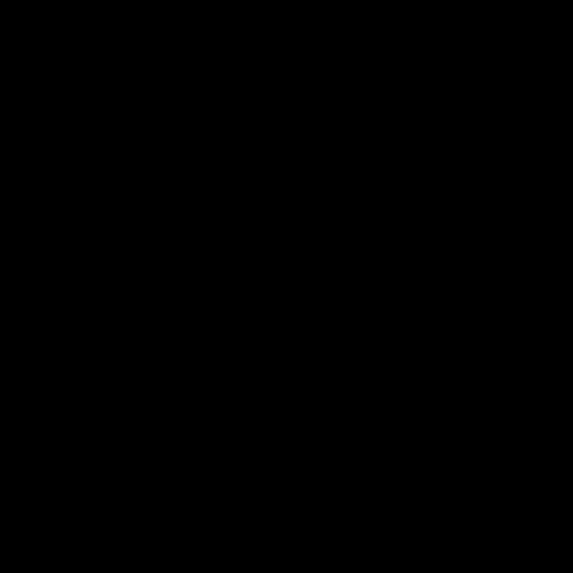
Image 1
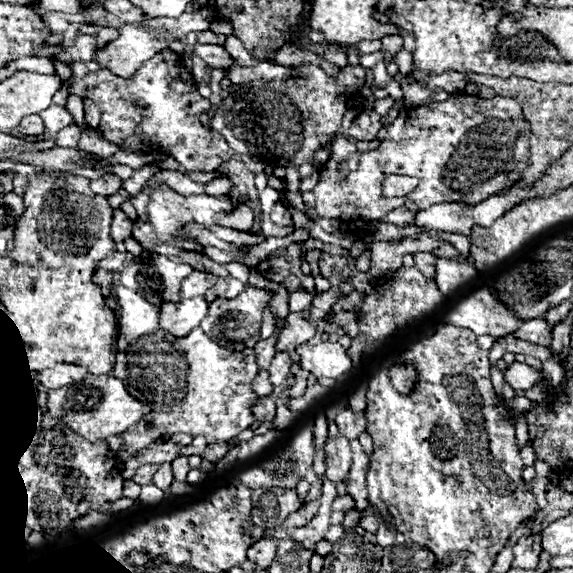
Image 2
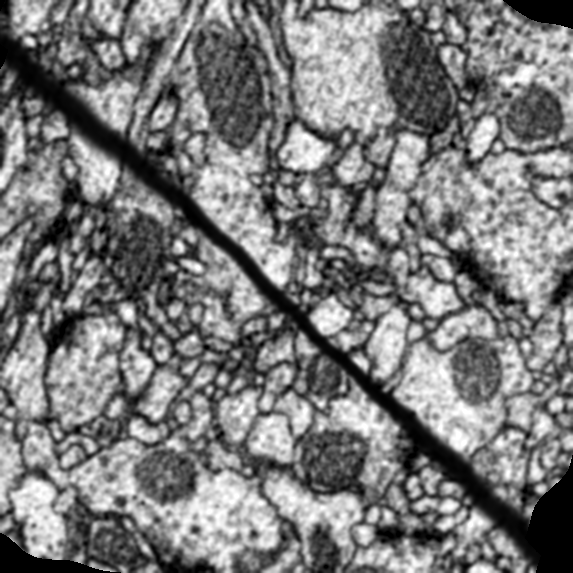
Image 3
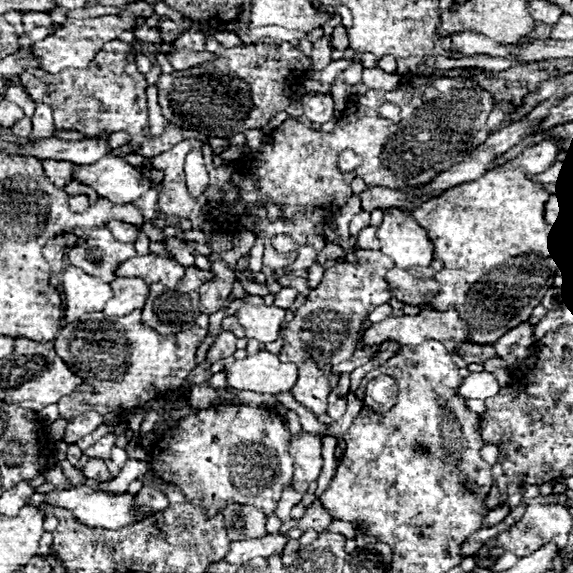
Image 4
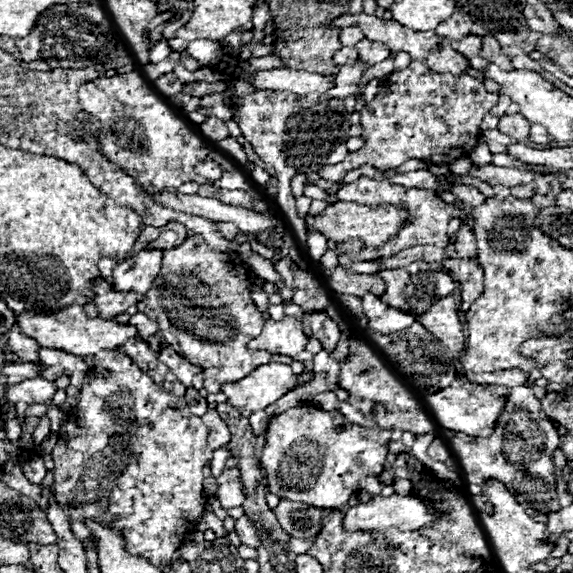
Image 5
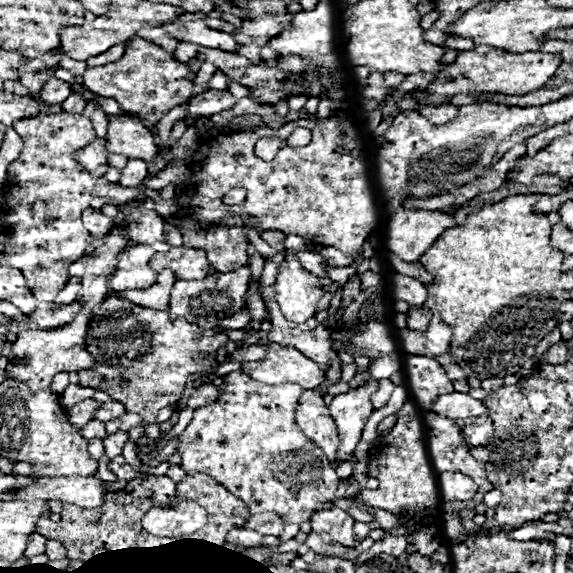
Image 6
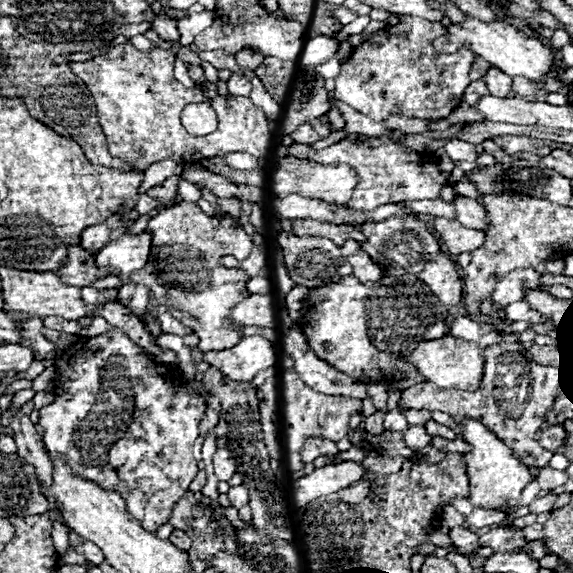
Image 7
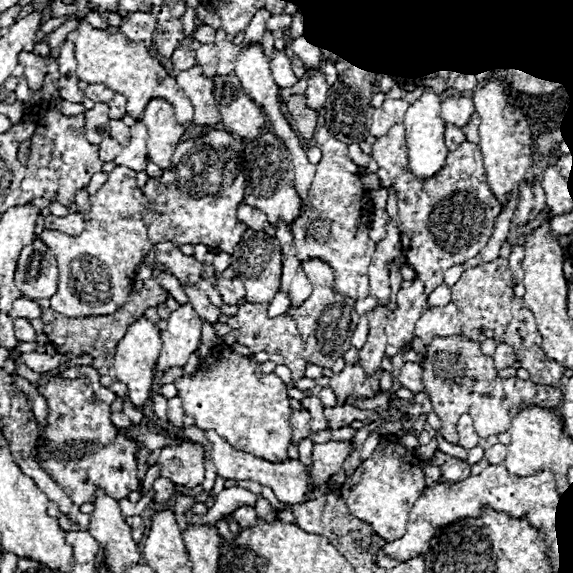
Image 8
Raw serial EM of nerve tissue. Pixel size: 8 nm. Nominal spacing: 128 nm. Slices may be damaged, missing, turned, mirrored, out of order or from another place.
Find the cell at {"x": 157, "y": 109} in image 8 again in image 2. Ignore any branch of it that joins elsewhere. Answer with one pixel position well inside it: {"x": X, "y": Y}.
{"x": 99, "y": 408}

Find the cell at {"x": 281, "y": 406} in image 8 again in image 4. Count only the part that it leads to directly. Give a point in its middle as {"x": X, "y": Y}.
{"x": 326, "y": 332}

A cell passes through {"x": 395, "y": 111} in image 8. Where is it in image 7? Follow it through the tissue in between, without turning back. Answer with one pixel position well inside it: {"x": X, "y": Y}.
{"x": 457, "y": 150}

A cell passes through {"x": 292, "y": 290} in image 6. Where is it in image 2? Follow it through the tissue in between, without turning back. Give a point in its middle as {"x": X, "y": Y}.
{"x": 329, "y": 360}

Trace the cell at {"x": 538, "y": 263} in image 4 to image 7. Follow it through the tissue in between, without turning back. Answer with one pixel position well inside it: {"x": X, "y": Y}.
{"x": 55, "y": 193}

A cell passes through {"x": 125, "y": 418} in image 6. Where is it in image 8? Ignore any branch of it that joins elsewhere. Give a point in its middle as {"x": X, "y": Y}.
{"x": 108, "y": 150}

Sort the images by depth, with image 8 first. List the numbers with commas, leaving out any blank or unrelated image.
8, 7, 5, 2, 4, 3, 6

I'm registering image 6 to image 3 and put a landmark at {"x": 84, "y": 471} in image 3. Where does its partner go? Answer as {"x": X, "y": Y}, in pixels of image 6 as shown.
{"x": 52, "y": 102}

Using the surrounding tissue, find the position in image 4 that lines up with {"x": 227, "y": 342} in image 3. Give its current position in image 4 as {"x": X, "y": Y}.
{"x": 158, "y": 212}

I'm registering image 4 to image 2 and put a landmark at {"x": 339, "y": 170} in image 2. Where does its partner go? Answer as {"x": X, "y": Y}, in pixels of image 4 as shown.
{"x": 288, "y": 149}

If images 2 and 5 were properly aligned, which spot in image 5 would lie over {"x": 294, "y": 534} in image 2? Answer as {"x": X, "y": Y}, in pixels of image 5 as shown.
{"x": 280, "y": 550}

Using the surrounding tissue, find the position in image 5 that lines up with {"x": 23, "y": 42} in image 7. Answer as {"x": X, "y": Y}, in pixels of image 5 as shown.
{"x": 36, "y": 72}

